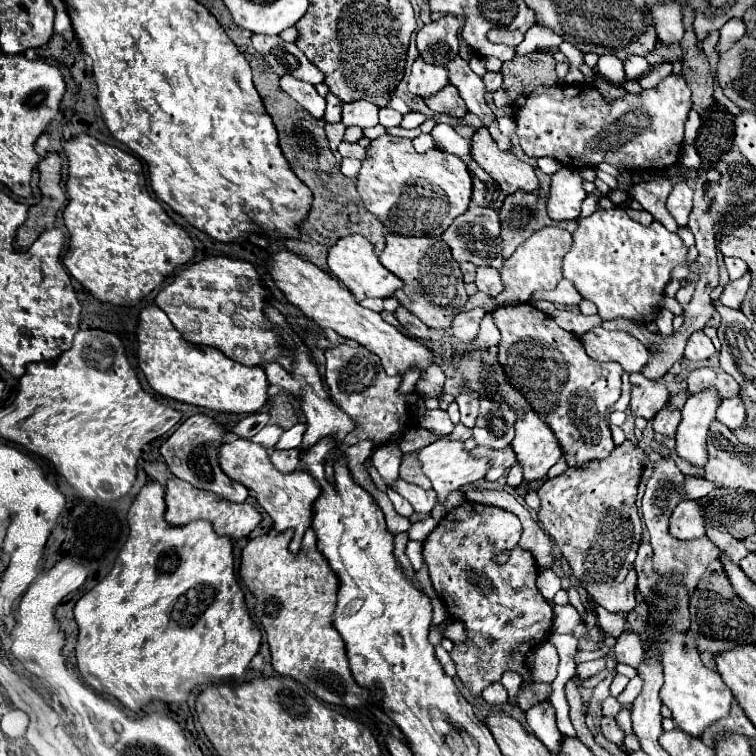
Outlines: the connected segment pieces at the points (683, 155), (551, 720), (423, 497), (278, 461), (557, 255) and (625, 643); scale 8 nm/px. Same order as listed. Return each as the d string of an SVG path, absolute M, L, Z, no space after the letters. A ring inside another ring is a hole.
M682 145L679 160L684 167L691 169L698 169L701 165L701 158L693 145Z
M548 701L536 703L534 707L530 707L526 711L526 721L532 729L532 733L550 749L550 753L558 753L560 751L560 741L562 741L562 733L556 727L556 713L554 707Z
M398 479L398 483L394 483L394 489L396 489L404 499L410 501L410 505L414 507L416 513L430 515L432 507L436 505L436 493L434 493L434 491L424 491L424 489L420 489L420 487L410 485L410 483L406 483L406 481L400 481L400 479Z
M288 449L288 451L274 451L270 455L272 465L282 471L282 473L292 473L300 467L300 451L298 449Z
M558 225L544 227L544 229L538 229L536 233L532 233L514 251L514 255L504 261L504 265L500 269L504 291L498 293L496 297L492 297L492 301L500 307L502 305L518 305L518 303L526 303L534 291L554 289L562 281L562 267L560 265L562 265L564 253L568 253L568 245L572 245L572 235Z
M624 631L624 633L616 639L614 653L616 653L618 663L626 663L626 665L638 669L640 663L644 661L644 641L642 641L640 633Z

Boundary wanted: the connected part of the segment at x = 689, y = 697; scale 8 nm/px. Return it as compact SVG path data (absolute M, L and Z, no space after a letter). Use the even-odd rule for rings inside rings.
M686 635L670 637L668 647L664 647L662 653L662 669L664 669L664 685L660 691L662 703L672 711L672 719L678 725L678 729L682 729L688 737L700 739L710 725L730 715L734 695L722 683L720 675L714 669L702 665L696 651L696 643L692 639L686 639Z

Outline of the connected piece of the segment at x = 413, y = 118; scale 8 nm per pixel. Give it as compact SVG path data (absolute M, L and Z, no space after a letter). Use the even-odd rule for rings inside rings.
M412 111L403 116L401 126L405 129L413 129L421 125L425 120L425 115Z

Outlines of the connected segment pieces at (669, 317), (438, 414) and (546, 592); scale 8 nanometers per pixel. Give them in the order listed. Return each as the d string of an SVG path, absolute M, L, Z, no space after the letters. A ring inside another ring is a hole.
M661 309L656 324L658 333L664 337L669 337L673 334L673 319L674 315L667 309Z
M428 409L418 419L418 425L424 429L430 429L432 433L438 433L438 435L448 435L454 429L454 423L450 421L450 417L444 409Z
M540 567L536 585L538 585L540 593L542 593L546 599L552 599L552 597L560 591L560 579L558 579L558 577L554 575L554 571L550 571L550 569L542 569L542 567Z

